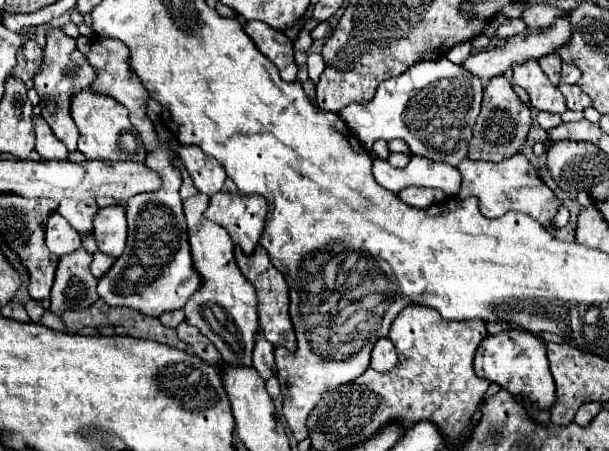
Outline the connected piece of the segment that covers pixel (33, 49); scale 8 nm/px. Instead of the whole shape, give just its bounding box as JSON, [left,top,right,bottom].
[23,37,43,61]

